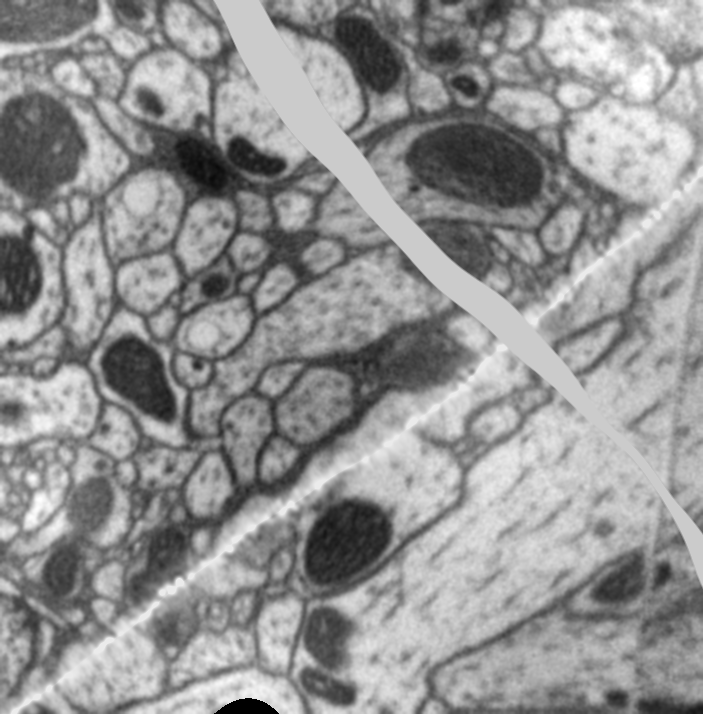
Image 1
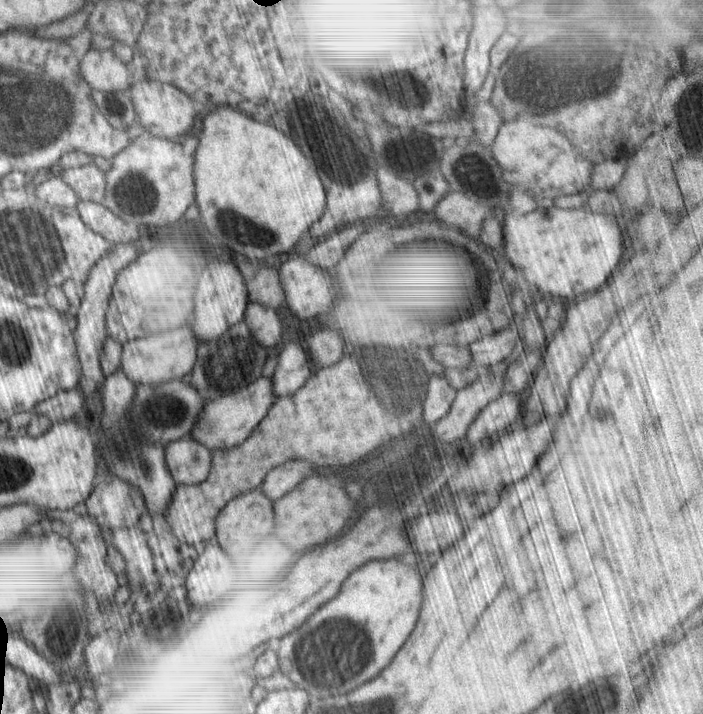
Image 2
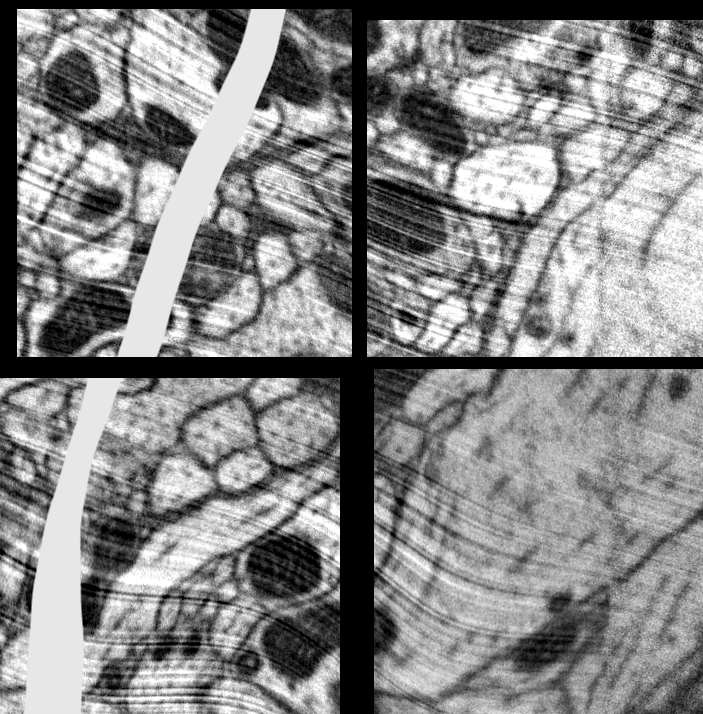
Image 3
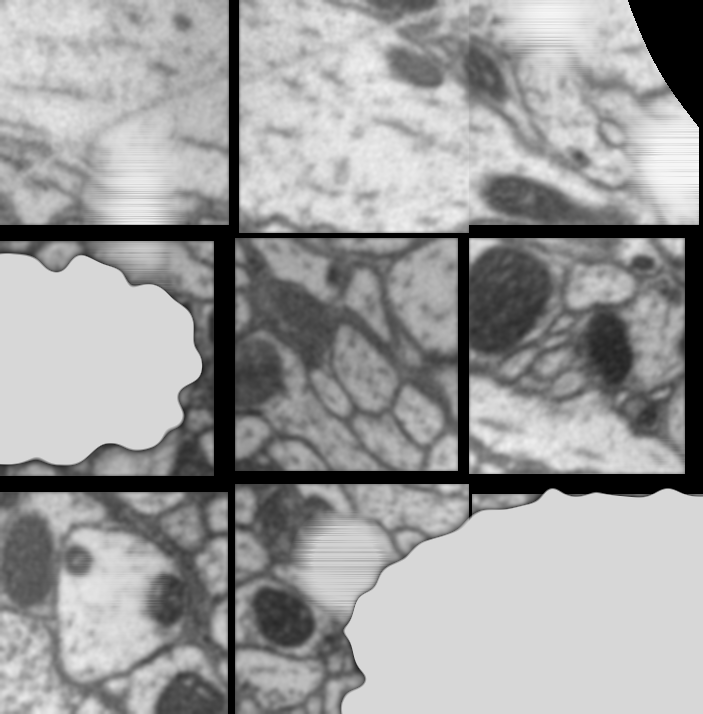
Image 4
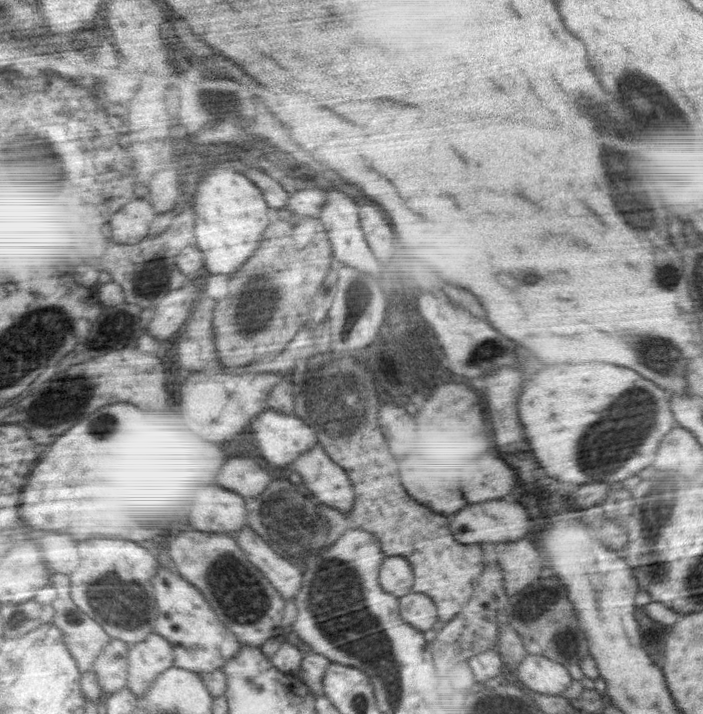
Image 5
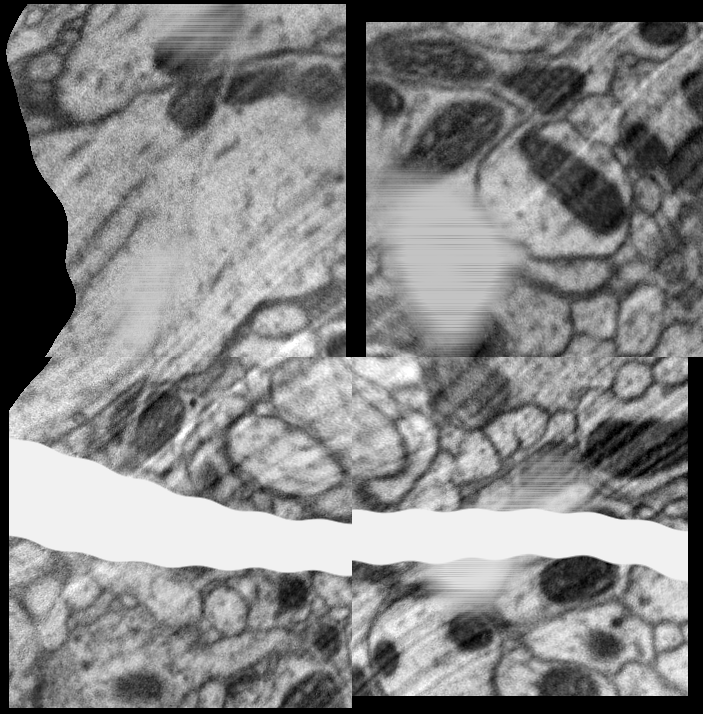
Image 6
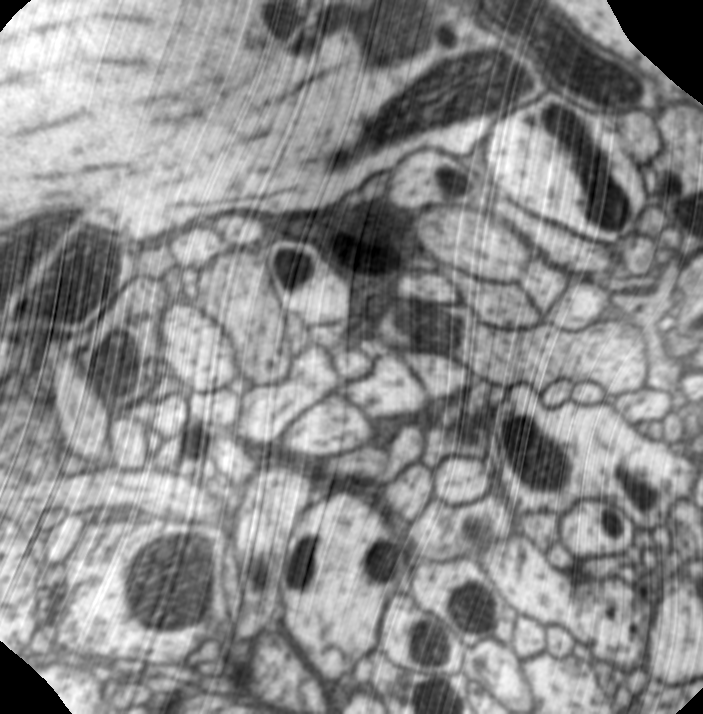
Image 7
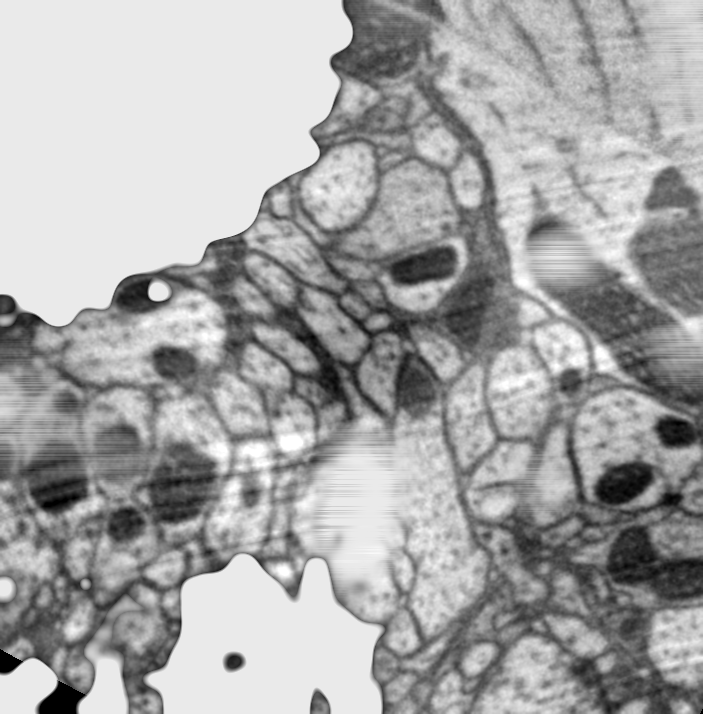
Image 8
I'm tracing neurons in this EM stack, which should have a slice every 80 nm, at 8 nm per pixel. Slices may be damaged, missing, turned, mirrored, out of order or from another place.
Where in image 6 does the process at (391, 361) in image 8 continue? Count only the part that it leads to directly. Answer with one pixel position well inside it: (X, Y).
(521, 428)

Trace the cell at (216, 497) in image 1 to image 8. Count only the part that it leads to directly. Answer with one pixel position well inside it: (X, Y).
(498, 504)

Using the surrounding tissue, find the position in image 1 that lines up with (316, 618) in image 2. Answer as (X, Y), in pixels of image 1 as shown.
(333, 508)

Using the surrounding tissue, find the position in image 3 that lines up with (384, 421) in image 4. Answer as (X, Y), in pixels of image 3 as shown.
(260, 431)

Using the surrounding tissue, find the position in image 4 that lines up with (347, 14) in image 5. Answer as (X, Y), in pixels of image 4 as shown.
(64, 45)

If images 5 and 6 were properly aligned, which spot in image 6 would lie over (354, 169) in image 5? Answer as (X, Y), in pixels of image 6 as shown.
(219, 330)

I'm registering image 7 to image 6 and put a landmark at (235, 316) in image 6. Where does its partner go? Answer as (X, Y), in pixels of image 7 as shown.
(210, 207)

